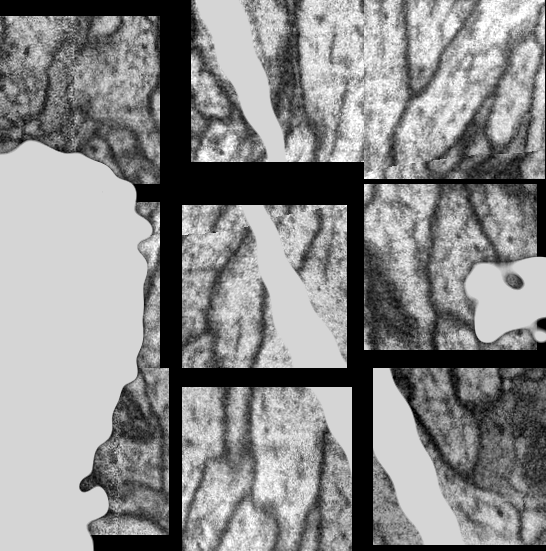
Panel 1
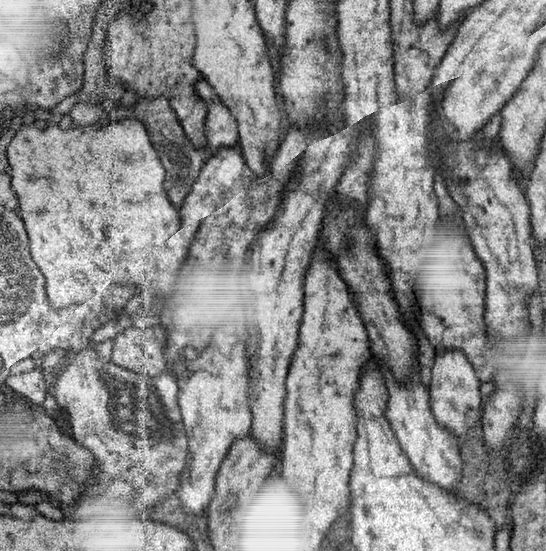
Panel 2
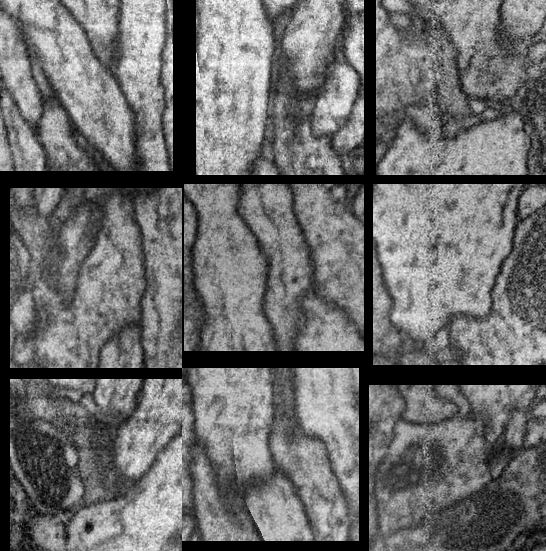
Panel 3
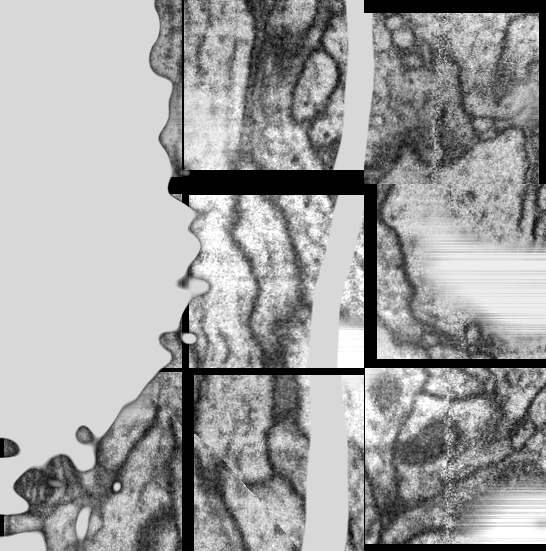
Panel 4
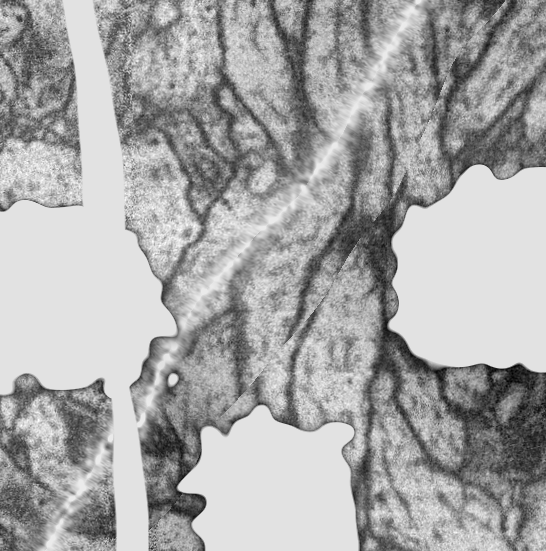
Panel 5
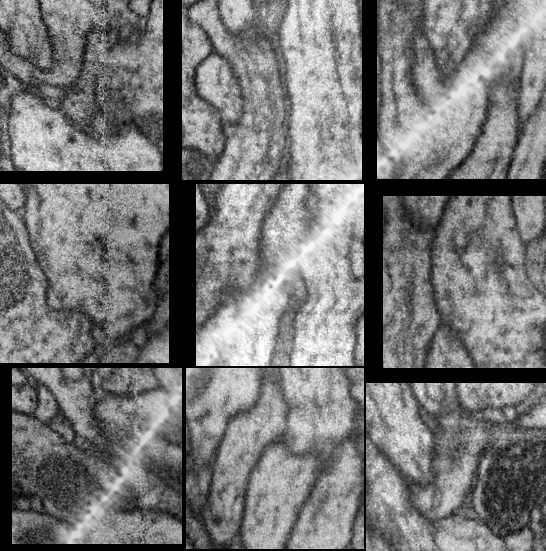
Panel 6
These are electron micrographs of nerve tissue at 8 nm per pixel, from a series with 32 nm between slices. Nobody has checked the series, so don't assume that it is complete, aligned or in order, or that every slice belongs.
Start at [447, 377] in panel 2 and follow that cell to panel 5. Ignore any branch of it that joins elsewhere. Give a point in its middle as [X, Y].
[465, 376]

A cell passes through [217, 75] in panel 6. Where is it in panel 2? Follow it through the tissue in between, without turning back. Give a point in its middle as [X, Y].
[221, 129]

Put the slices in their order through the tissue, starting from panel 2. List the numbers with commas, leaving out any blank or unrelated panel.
2, 5, 1, 3, 4, 6

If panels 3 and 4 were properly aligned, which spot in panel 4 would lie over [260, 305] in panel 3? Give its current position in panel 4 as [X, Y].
[247, 327]

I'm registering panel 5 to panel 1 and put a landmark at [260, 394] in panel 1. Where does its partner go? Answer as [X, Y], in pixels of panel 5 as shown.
[306, 346]

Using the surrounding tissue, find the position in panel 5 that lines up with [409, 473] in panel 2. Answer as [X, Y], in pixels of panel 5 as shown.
[421, 461]

